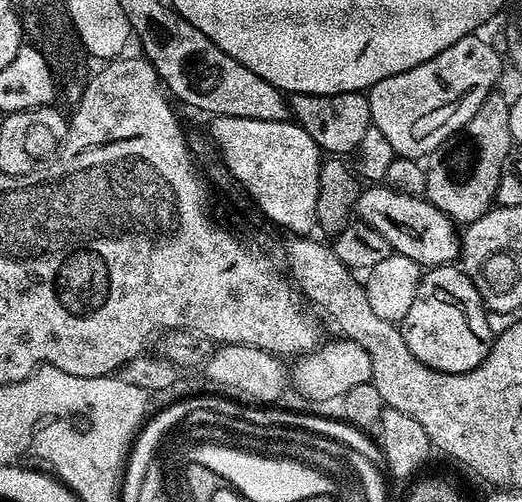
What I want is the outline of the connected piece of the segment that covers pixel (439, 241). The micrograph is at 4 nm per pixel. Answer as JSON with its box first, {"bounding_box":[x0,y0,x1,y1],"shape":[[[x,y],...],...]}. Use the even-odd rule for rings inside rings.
{"bounding_box":[353,183,461,266],"shape":[[[375,183],[360,192],[353,213],[362,224],[381,235],[381,239],[385,239],[388,250],[415,260],[419,266],[450,265],[460,260],[461,233],[456,222],[437,211],[423,197],[401,195]]]}

